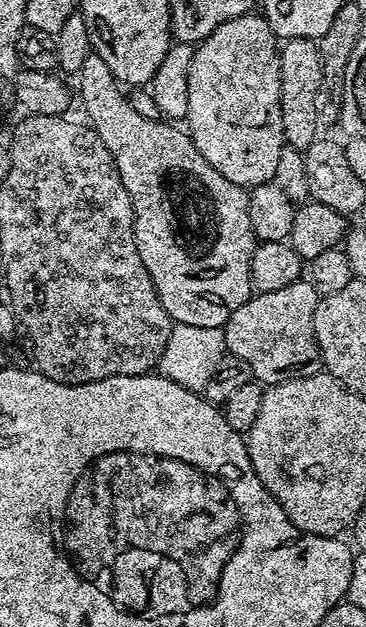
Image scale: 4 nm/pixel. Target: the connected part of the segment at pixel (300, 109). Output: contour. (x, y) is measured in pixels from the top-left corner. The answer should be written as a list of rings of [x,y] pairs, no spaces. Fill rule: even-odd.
[[[287,39],[281,44],[280,57],[280,105],[282,106],[282,138],[287,148],[295,147],[305,152],[312,141],[319,138],[320,124],[316,105],[322,94],[322,66],[318,45],[312,39]]]

